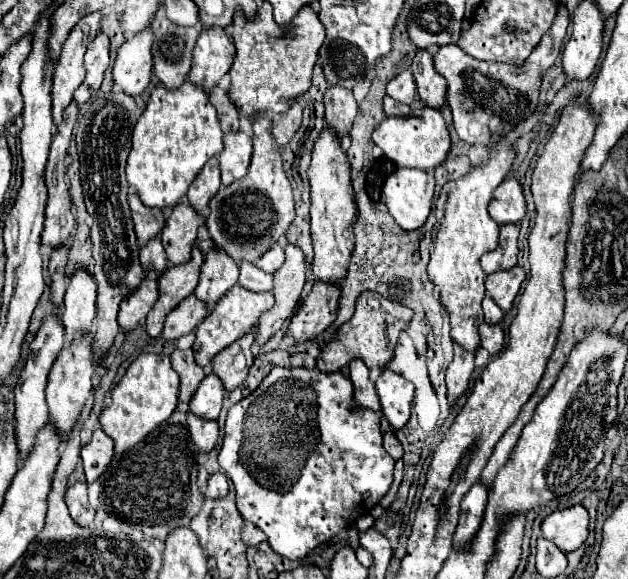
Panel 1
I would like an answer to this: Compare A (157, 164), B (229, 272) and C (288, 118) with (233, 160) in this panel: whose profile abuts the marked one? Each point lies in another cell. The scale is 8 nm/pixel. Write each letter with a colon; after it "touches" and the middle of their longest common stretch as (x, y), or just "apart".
A: touches (223, 146)
B: apart
C: apart

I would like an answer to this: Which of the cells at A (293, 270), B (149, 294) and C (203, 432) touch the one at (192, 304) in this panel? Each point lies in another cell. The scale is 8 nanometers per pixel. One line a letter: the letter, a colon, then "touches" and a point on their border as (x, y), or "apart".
A: apart
B: apart
C: apart

